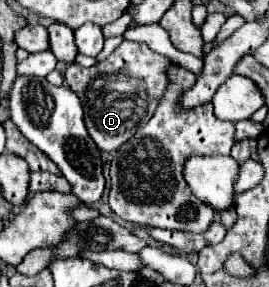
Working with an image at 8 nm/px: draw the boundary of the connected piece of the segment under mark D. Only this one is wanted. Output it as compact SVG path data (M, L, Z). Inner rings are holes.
M123 41L105 61L89 69L67 67L65 81L81 99L87 131L101 151L115 151L151 119L167 87L165 69L169 63L167 57L151 51L145 43Z

